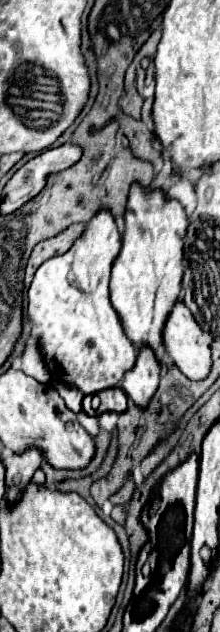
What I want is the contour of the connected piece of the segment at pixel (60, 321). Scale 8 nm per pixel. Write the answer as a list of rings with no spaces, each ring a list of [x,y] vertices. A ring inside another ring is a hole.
[[[99,211],[85,227],[83,237],[75,241],[69,253],[53,257],[37,269],[29,287],[27,315],[33,323],[33,337],[39,337],[39,349],[51,377],[89,395],[119,387],[121,377],[137,361],[137,349],[127,339],[109,301],[113,257],[121,249],[115,219],[109,211]]]

